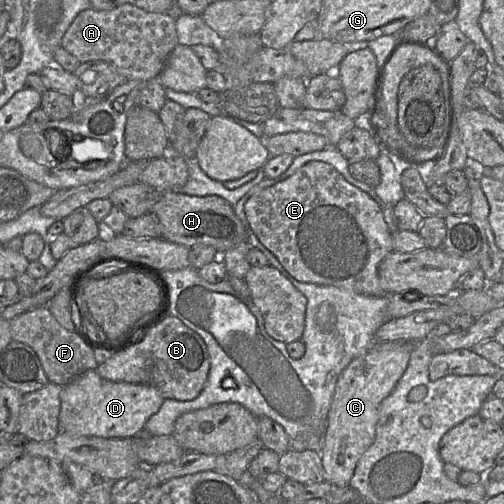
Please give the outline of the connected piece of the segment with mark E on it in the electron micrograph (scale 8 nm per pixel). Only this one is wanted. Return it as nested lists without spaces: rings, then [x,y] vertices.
[[[310,161],[294,174],[253,194],[244,205],[250,228],[296,280],[331,285],[357,294],[386,295],[378,267],[393,249],[390,232],[379,204],[366,192],[349,183],[333,166]]]

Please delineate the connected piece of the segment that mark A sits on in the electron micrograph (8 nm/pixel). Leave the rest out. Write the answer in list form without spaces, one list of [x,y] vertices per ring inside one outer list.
[[[124,4],[112,10],[99,11],[92,7],[81,11],[63,34],[60,47],[75,56],[81,62],[107,61],[130,80],[149,80],[157,77],[166,61],[179,45],[175,19],[168,14],[144,11],[132,4]]]

